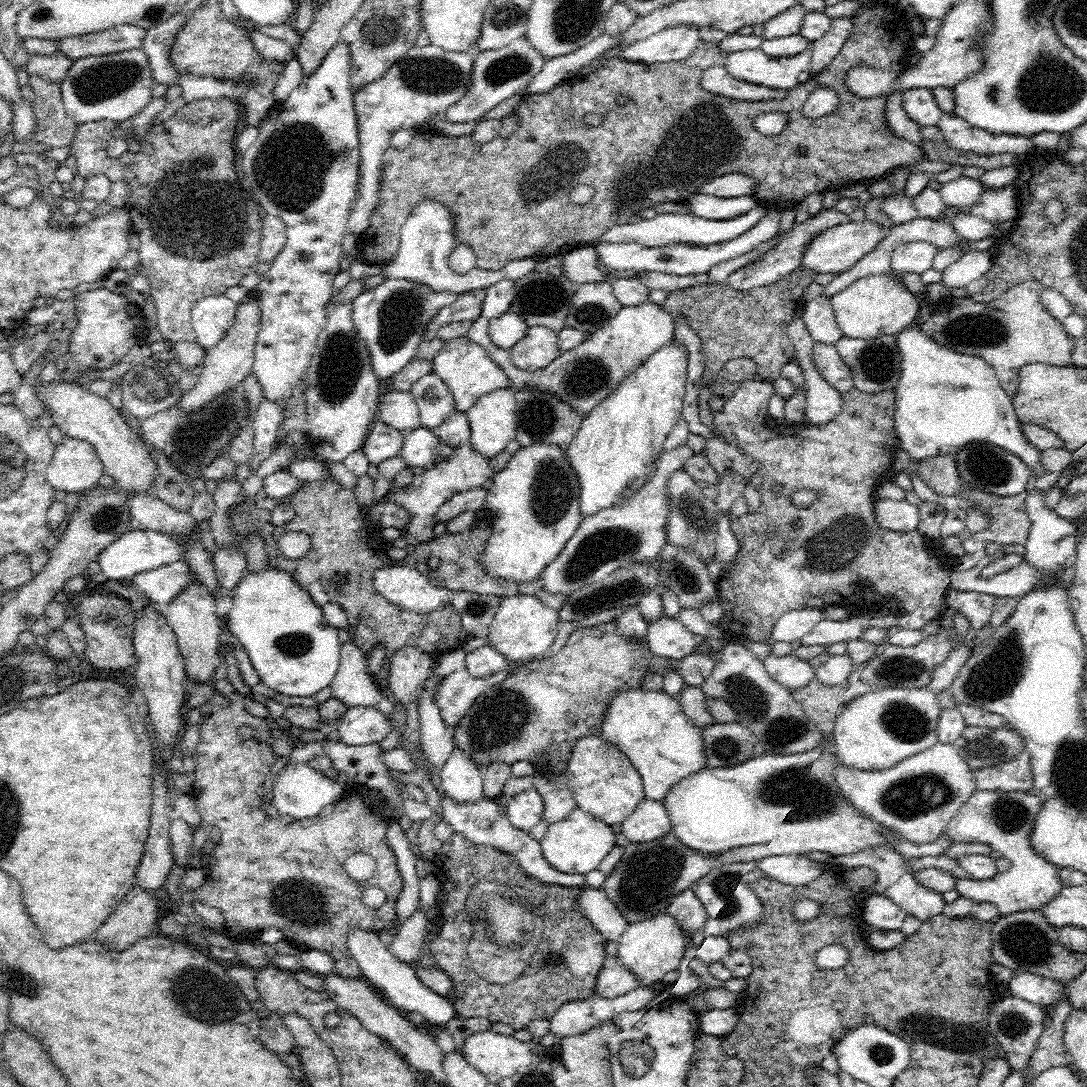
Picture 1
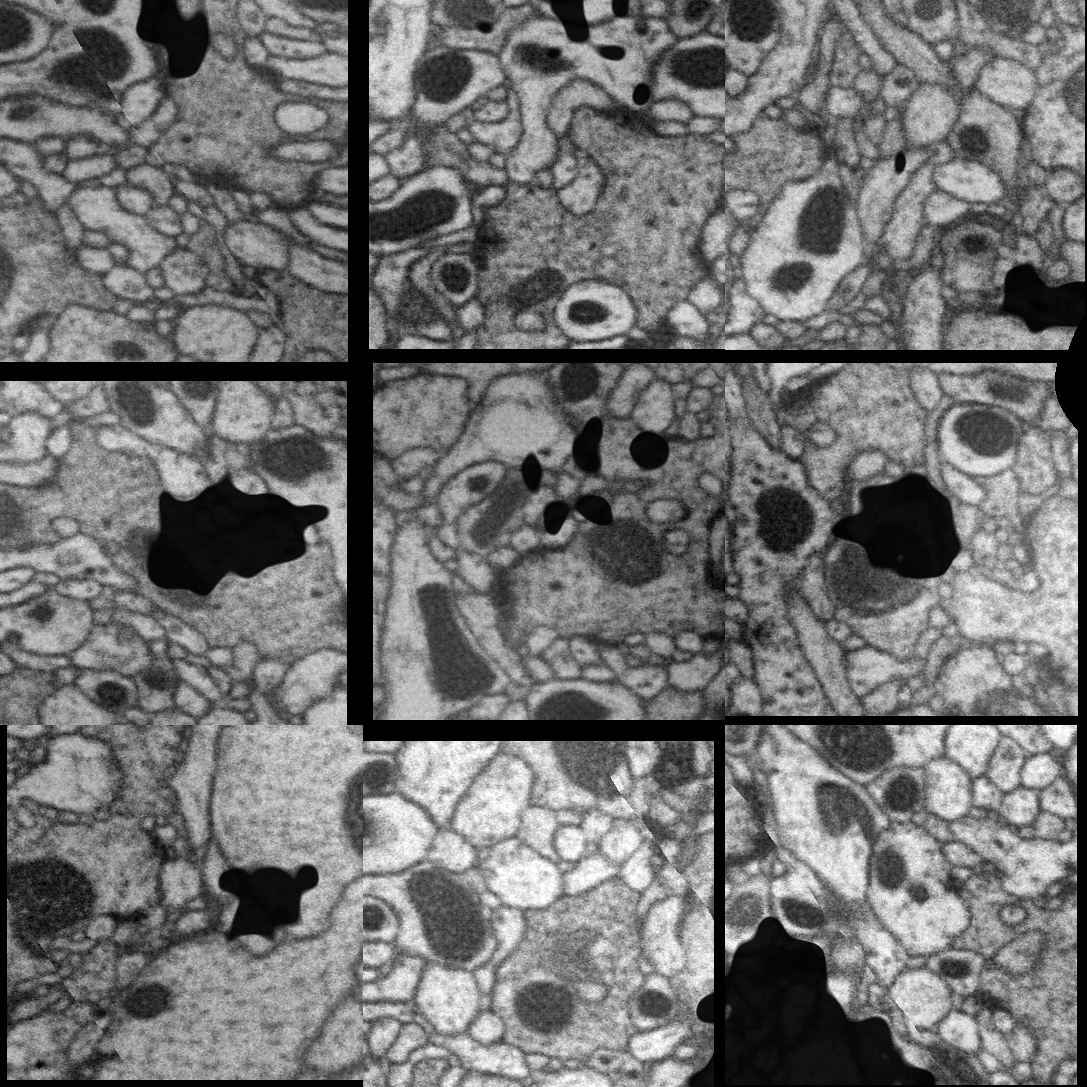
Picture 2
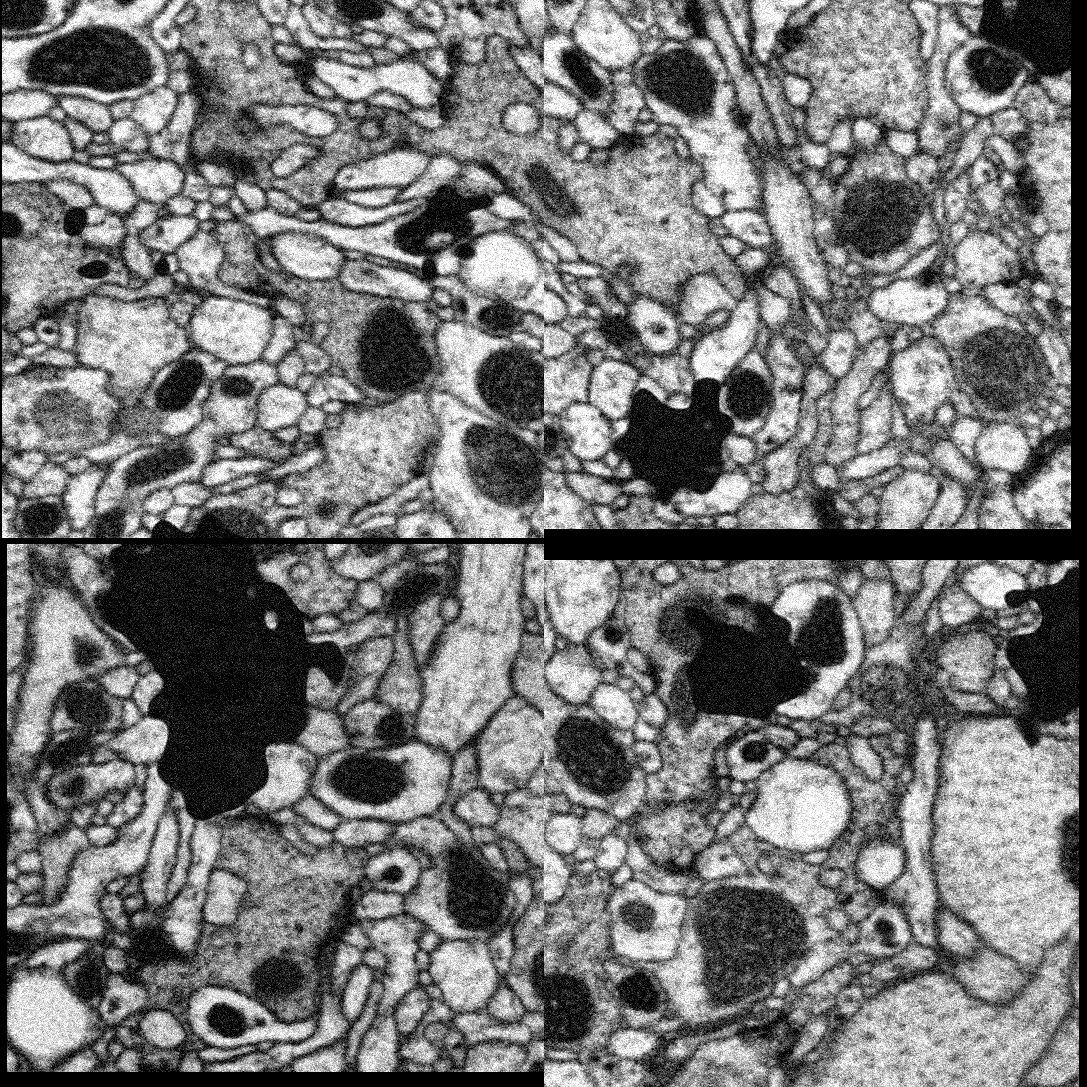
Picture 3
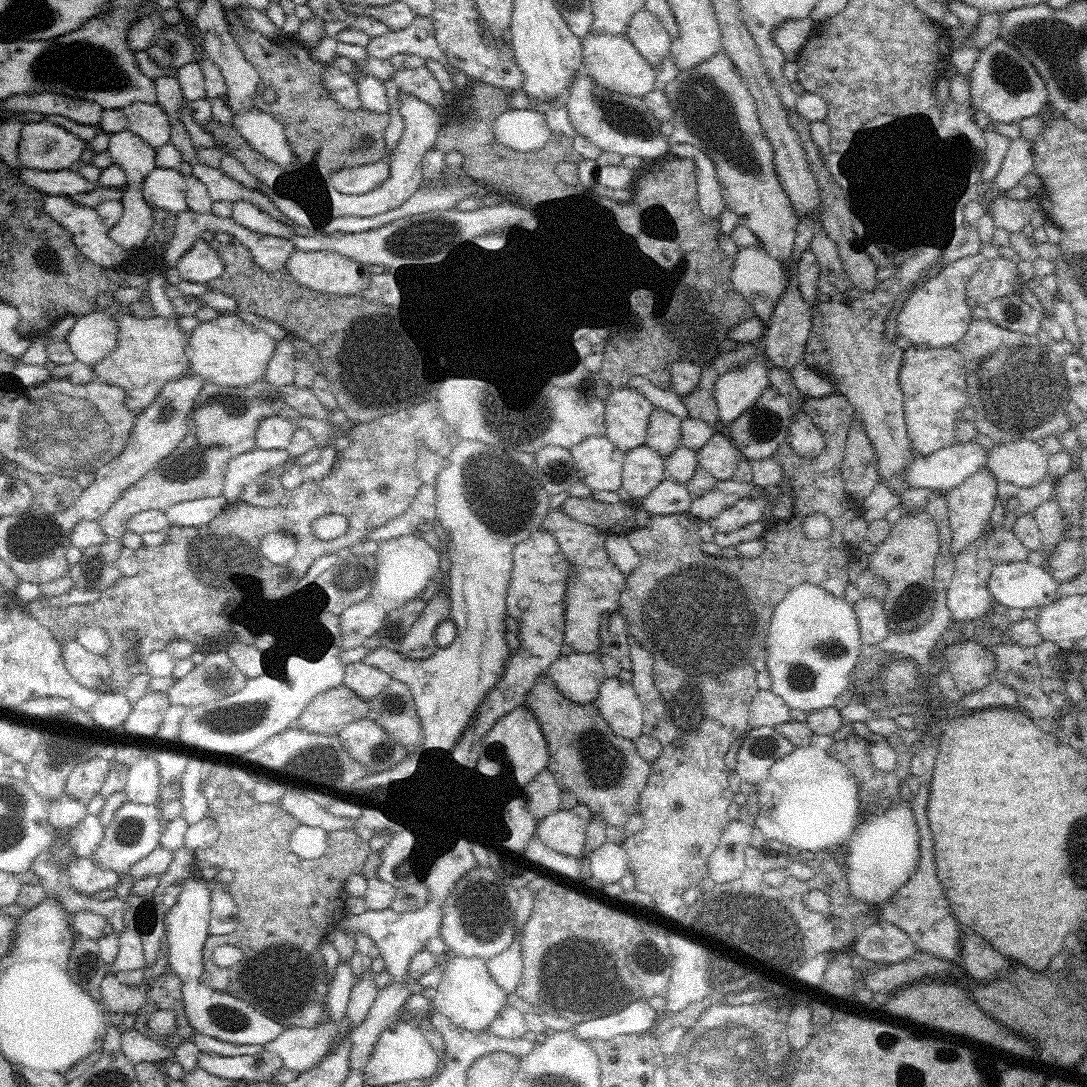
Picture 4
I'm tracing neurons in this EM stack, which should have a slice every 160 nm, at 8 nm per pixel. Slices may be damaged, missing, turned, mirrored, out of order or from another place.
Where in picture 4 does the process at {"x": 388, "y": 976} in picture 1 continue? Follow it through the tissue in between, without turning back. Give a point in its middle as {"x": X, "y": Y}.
{"x": 638, "y": 1018}

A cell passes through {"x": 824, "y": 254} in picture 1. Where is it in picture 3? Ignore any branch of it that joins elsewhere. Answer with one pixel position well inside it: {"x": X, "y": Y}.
{"x": 309, "y": 257}

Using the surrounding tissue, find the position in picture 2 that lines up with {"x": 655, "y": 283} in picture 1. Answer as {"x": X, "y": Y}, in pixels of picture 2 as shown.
{"x": 51, "y": 662}

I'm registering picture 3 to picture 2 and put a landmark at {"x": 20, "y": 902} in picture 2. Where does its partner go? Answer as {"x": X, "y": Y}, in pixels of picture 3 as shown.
{"x": 738, "y": 935}

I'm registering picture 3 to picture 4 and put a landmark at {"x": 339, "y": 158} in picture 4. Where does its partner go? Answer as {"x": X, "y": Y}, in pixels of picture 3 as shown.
{"x": 342, "y": 148}

